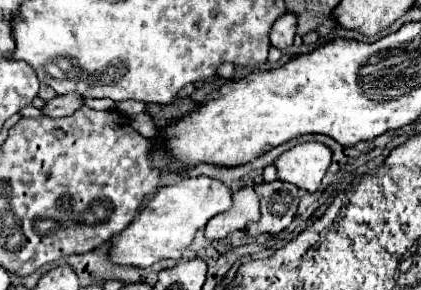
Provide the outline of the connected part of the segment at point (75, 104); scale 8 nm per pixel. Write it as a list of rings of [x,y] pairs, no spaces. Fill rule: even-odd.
[[[63,94],[63,96],[55,96],[53,100],[47,102],[47,106],[43,108],[45,116],[71,116],[73,112],[77,112],[83,104],[83,96],[75,94]]]

